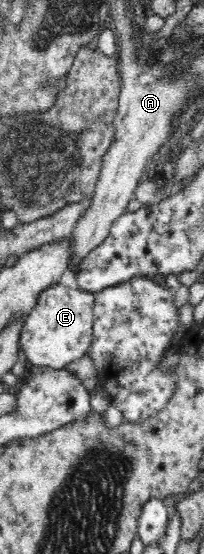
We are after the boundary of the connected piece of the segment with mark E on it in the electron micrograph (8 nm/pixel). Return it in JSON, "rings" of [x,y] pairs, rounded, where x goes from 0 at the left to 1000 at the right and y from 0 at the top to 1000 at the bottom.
{"rings":[[[265,513],[196,529],[172,554],[113,576],[98,601],[98,623],[127,648],[152,652],[181,666],[206,661],[250,666],[314,666],[328,657],[353,657],[377,648],[422,641],[456,616],[456,529],[431,523],[387,525],[348,518],[309,518],[304,513]]]}

